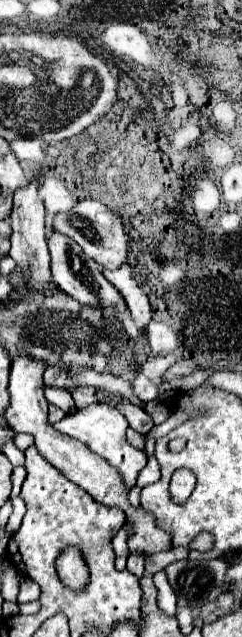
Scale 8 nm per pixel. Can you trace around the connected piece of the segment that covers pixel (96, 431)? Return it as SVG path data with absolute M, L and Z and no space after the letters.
M96 403L96 405L90 405L86 409L78 409L76 413L72 415L66 415L62 421L54 423L54 427L64 433L64 435L70 435L82 443L86 443L94 453L102 455L106 461L110 461L118 471L120 475L124 475L124 481L128 483L128 489L136 485L136 477L138 473L142 471L142 467L146 465L146 455L144 451L138 451L134 449L128 441L126 441L126 429L128 429L128 421L126 417L118 411L118 409L112 409L104 403Z

